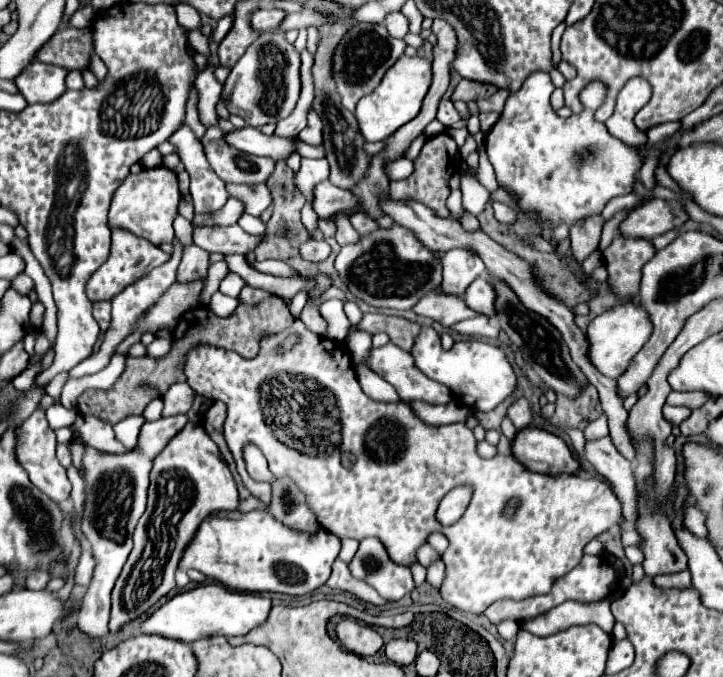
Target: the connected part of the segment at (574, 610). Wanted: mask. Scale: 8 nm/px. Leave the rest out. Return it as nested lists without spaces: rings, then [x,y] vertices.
[[[566,601],[528,622],[520,629],[546,637],[574,625],[598,624],[604,632],[612,632],[614,616],[610,612],[610,602]]]

